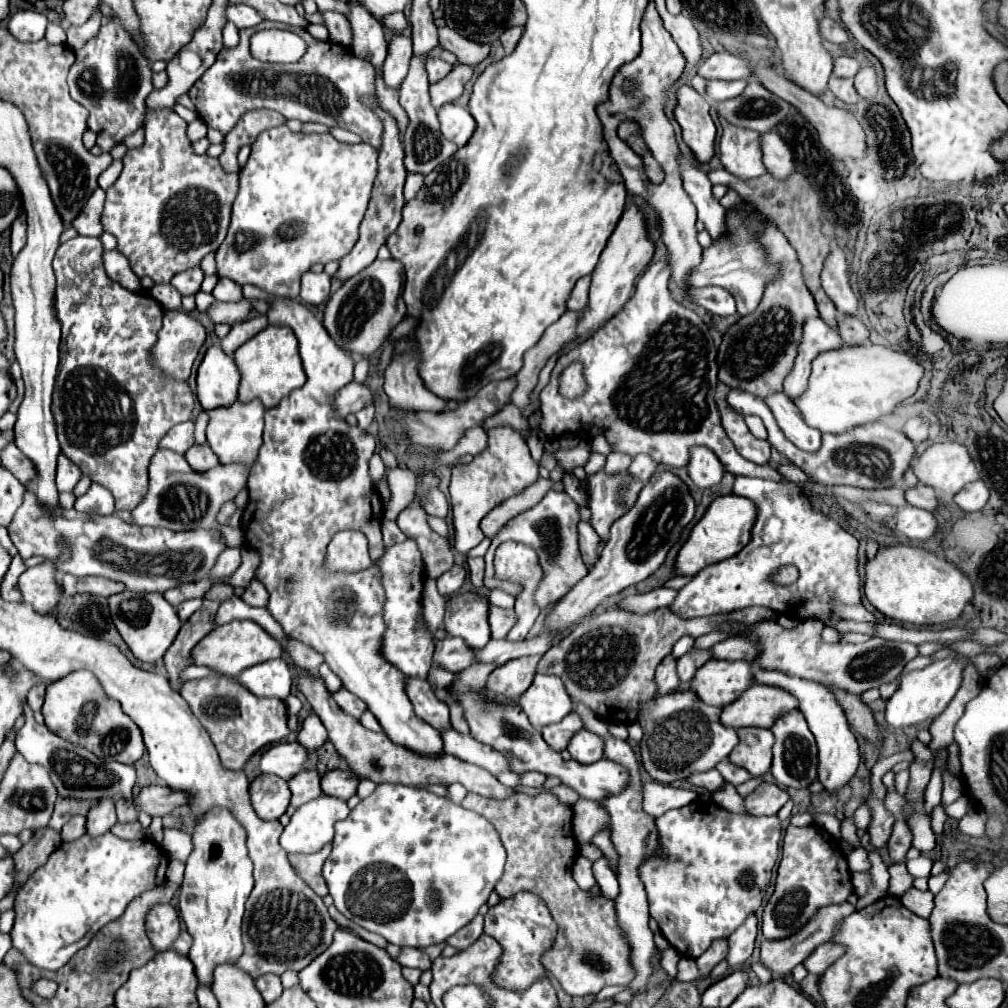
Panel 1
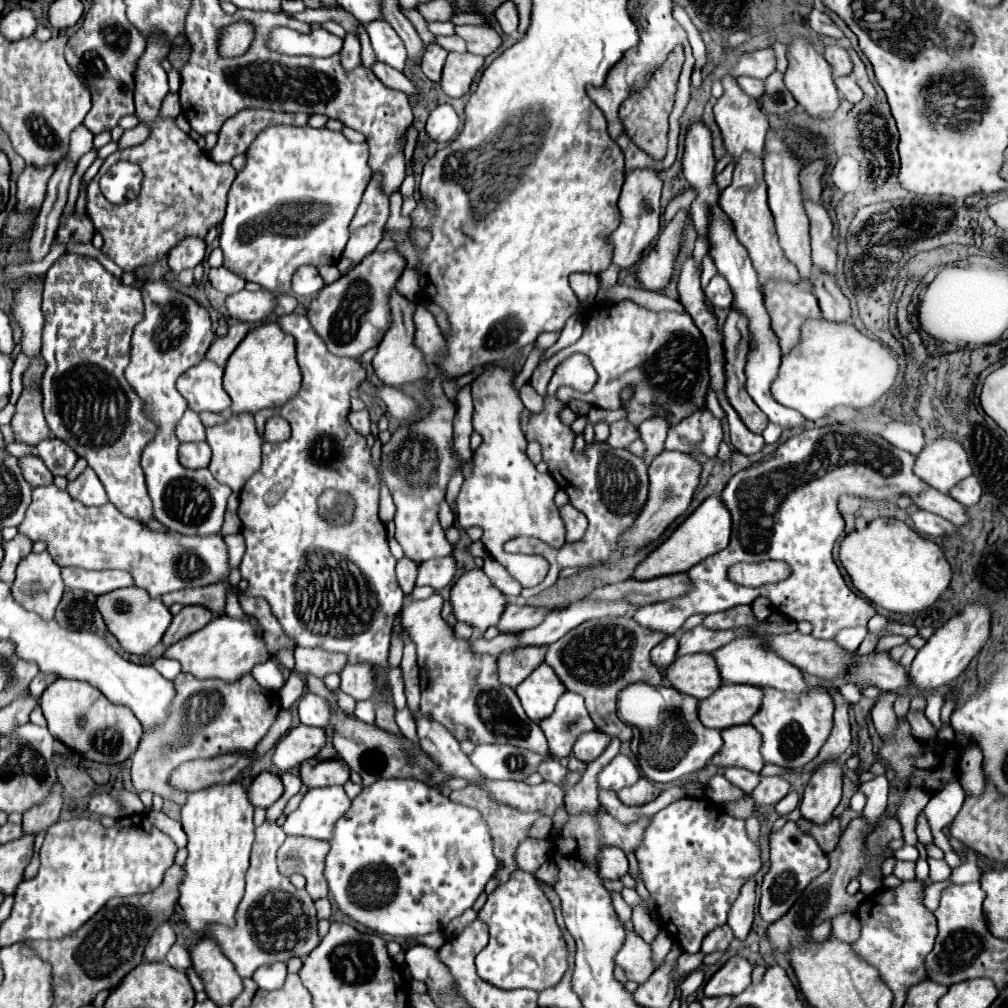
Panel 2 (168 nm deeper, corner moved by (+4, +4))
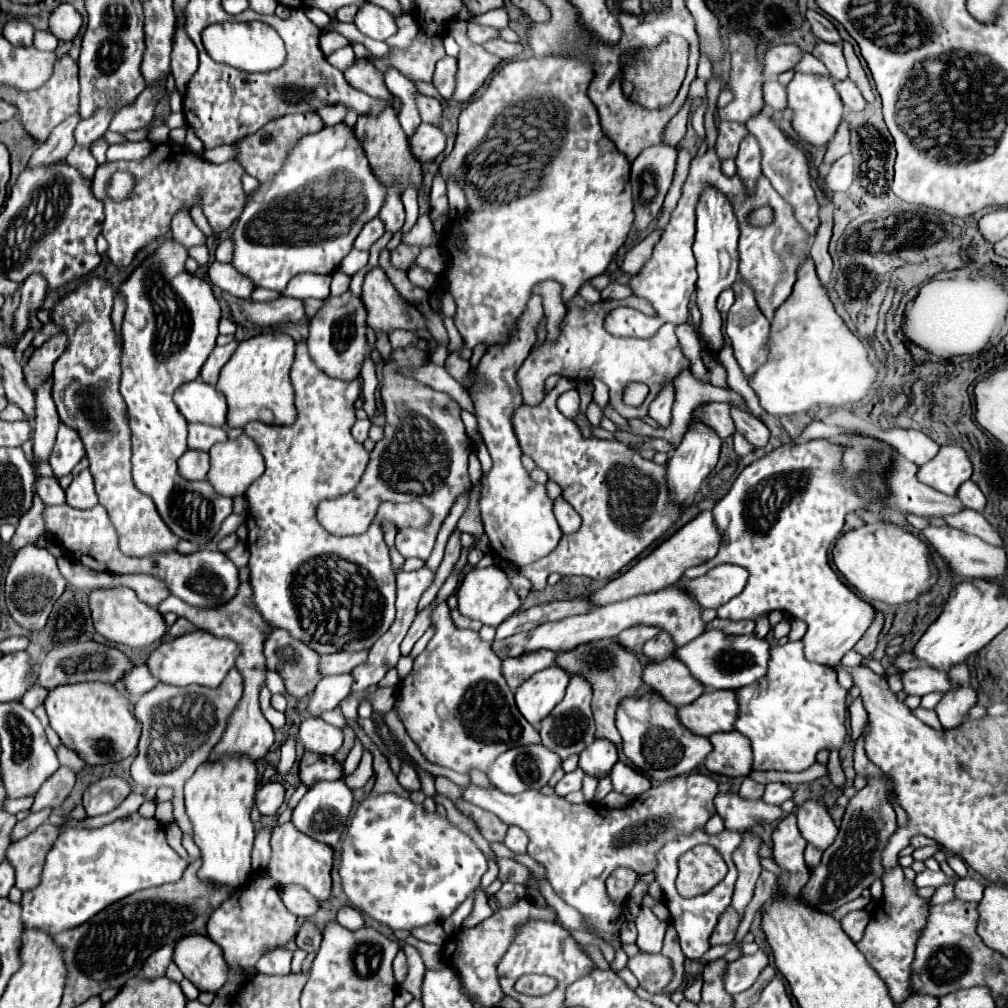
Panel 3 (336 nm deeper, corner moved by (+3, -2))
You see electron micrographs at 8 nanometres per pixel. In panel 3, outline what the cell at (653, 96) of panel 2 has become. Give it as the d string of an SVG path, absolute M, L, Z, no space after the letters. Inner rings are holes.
M669 36L669 40L665 44L661 44L659 48L655 48L651 54L643 56L641 60L631 60L631 58L623 56L623 64L625 64L623 92L625 92L625 96L631 102L645 106L649 110L669 106L675 100L675 96L681 88L681 82L685 78L687 56L689 56L689 44L681 36Z

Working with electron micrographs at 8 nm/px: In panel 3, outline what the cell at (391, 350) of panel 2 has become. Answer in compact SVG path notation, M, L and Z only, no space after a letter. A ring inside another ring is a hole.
M379 266L365 276L361 296L369 312L367 324L375 332L389 334L393 330L417 330L417 326L425 326L421 312L397 292Z

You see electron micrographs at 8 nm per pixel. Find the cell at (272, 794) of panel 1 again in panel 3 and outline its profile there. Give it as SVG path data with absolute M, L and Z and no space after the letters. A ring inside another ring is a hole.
M263 782L257 792L255 792L255 804L259 812L265 814L275 814L285 800L285 788L279 782Z

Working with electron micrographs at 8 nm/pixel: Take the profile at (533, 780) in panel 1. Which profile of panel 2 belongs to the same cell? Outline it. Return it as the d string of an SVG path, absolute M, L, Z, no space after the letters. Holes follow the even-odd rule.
M552 758L546 760L546 762L542 762L540 768L538 768L538 772L544 776L544 780L550 780L550 782L560 784L560 786L566 782L566 776L570 774L568 768L560 766L560 762L558 760L552 760Z

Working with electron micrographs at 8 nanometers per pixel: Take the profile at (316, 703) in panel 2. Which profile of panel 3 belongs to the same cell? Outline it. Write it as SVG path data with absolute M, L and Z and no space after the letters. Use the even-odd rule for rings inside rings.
M341 674L341 676L327 676L321 680L311 694L311 700L307 704L307 714L313 718L321 718L323 712L333 710L339 706L343 698L347 698L351 692L351 676Z

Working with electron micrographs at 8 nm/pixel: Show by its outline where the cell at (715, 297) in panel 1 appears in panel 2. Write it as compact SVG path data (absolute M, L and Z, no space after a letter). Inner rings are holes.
M716 274L716 276L710 280L710 284L706 286L706 296L708 296L708 300L710 300L716 308L730 308L732 300L734 300L732 290L730 290L726 278L720 276L720 274Z

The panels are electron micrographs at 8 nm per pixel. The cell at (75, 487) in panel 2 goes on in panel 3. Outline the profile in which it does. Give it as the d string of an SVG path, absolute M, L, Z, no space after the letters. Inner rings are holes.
M83 470L79 476L73 478L67 492L67 504L79 510L93 508L97 504L97 494L93 488L93 476L89 470Z

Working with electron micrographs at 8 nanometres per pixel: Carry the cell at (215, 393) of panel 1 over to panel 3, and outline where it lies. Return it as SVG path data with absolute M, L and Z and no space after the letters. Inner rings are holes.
M203 380L181 384L175 392L175 404L187 422L203 422L209 426L223 426L227 420L227 400L213 386Z

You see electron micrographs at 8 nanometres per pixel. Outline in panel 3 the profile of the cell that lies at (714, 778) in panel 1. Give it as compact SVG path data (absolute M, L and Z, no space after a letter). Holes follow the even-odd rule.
M719 792L715 796L717 814L725 820L727 828L737 832L751 830L757 824L769 824L781 818L783 810L779 806L765 804L763 800L745 800L739 794Z

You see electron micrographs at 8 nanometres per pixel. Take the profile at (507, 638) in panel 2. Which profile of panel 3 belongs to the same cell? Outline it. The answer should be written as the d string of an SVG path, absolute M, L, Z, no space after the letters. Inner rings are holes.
M671 586L671 588L665 588L665 590L653 592L653 594L643 594L643 596L635 596L635 598L629 598L629 600L615 602L615 604L607 604L607 606L597 608L597 612L571 616L571 618L565 618L557 624L541 624L541 628L535 628L533 632L519 632L511 638L495 640L493 642L493 652L501 660L509 658L509 656L521 656L523 652L543 650L543 648L553 650L553 652L565 652L567 648L575 648L577 644L601 640L601 638L607 638L607 636L617 636L625 628L635 626L635 624L659 626L659 628L667 630L673 636L673 642L677 646L689 644L691 640L699 638L701 632L705 632L705 624L701 622L701 608L697 608L693 604L693 600L689 600L689 596L681 596L681 592L677 592L677 588Z

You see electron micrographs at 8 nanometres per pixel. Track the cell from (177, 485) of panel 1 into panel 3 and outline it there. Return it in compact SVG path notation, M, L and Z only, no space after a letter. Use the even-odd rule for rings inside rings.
M163 240L157 252L151 258L147 258L119 288L119 292L127 298L127 310L121 326L123 334L121 396L127 402L129 428L133 432L131 464L135 486L153 498L159 516L177 538L189 540L197 546L205 546L217 534L221 522L233 512L233 500L229 496L217 494L207 480L189 482L177 472L177 460L187 450L187 420L173 402L173 392L181 384L195 380L201 372L203 362L213 352L217 324L221 320L221 308L217 298L213 296L211 284L205 282L203 278L185 272L185 260L187 260L185 248L173 244L173 240Z

